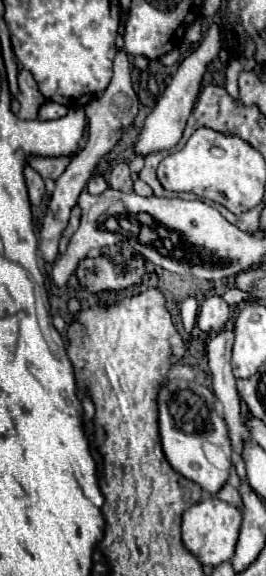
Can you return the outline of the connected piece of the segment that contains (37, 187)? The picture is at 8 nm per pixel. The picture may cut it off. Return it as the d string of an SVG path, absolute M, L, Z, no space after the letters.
M27 166L27 168L25 168L25 182L27 182L27 188L29 188L31 204L33 204L33 206L39 206L39 204L43 202L43 196L45 196L43 178L41 178L31 166Z

